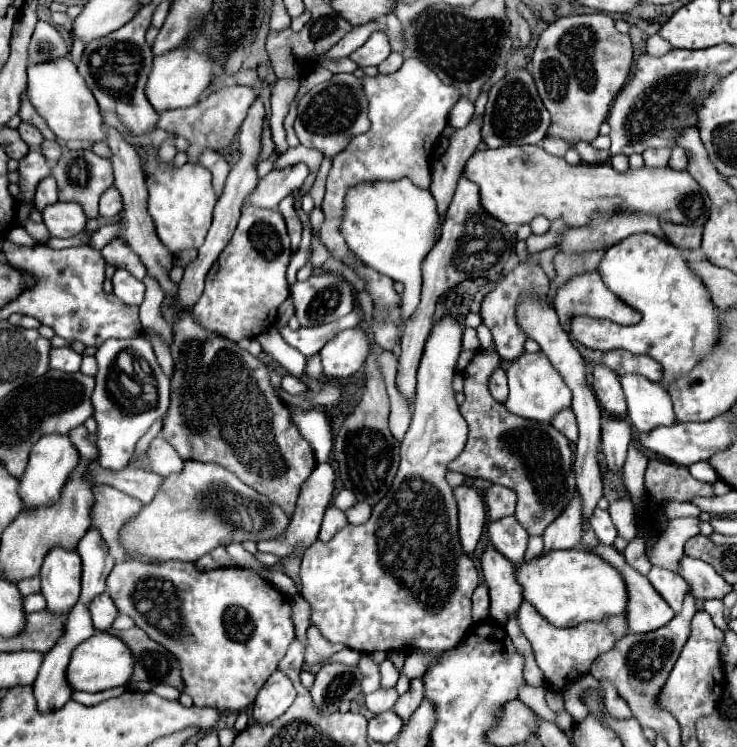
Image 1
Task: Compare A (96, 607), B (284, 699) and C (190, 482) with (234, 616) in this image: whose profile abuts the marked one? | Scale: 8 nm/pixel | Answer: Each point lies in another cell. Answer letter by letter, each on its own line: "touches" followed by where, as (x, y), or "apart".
A: touches (112, 600)
B: touches (262, 686)
C: touches (178, 559)

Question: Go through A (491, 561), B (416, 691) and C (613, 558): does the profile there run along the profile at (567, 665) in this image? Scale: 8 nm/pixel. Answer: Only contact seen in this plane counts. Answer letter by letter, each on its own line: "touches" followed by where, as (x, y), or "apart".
A: touches (518, 608)
B: apart
C: touches (627, 621)

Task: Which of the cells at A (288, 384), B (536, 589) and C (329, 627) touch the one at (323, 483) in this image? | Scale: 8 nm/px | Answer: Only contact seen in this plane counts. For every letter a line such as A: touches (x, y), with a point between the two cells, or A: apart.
A: apart
B: apart
C: touches (309, 545)

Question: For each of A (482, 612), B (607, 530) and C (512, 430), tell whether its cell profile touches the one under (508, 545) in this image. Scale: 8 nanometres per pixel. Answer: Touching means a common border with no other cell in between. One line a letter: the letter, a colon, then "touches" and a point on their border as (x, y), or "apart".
A: apart
B: apart
C: touches (521, 525)

